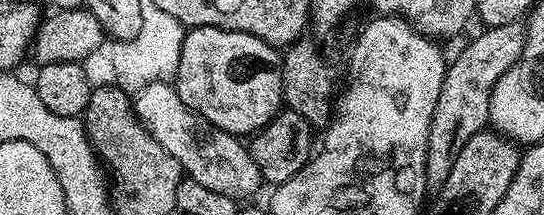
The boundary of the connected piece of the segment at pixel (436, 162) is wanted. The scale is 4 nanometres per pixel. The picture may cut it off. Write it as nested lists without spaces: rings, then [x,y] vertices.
[[[519,21],[506,23],[504,26],[493,26],[484,28],[484,33],[479,33],[447,66],[447,74],[445,75],[445,83],[441,87],[441,95],[437,99],[437,107],[431,116],[431,126],[429,127],[429,135],[427,136],[427,183],[428,186],[438,187],[445,183],[445,179],[449,175],[449,171],[453,167],[453,159],[457,159],[457,155],[461,155],[461,147],[465,147],[465,143],[469,143],[469,139],[475,133],[482,133],[488,128],[489,122],[489,103],[491,102],[491,92],[497,83],[497,79],[501,79],[501,75],[505,75],[505,71],[509,71],[509,67],[513,67],[513,63],[517,63],[517,59],[521,55],[521,51],[527,42],[526,28]]]

